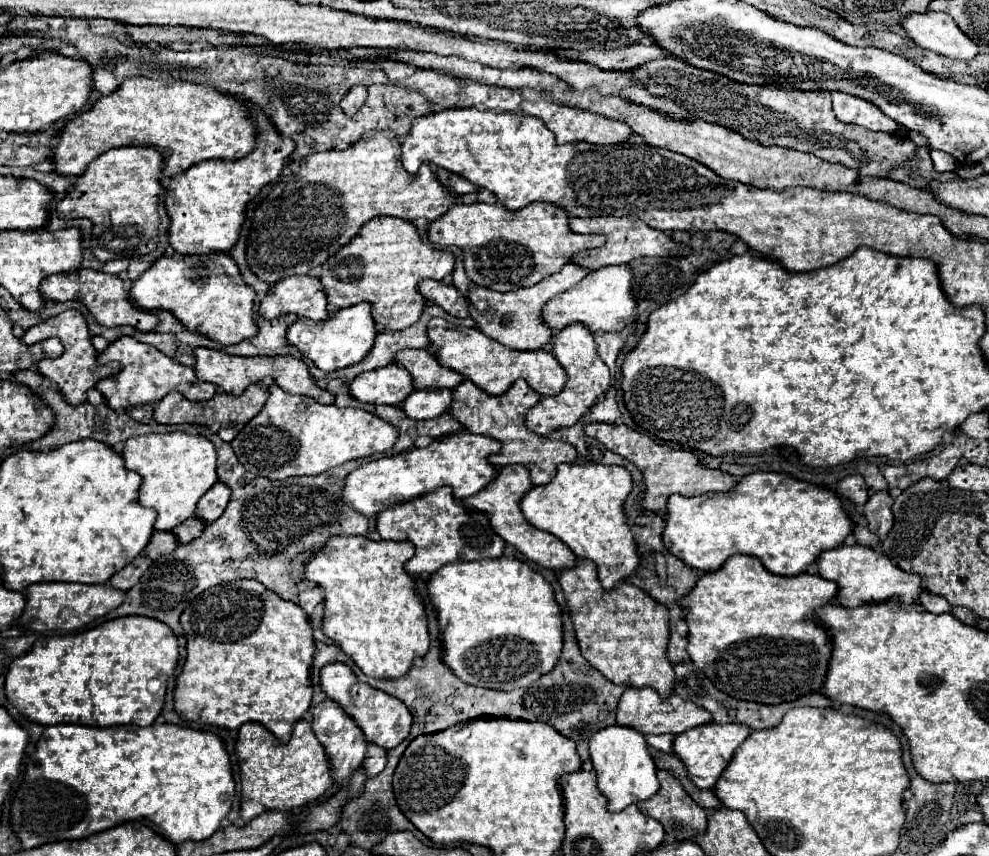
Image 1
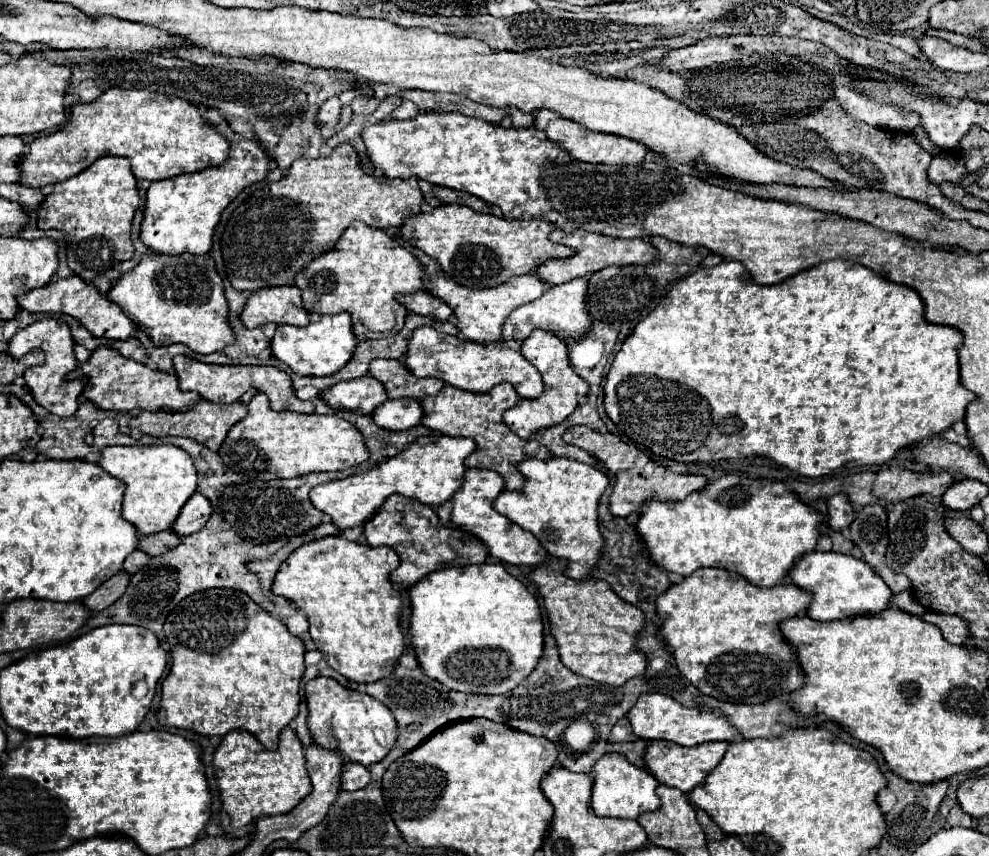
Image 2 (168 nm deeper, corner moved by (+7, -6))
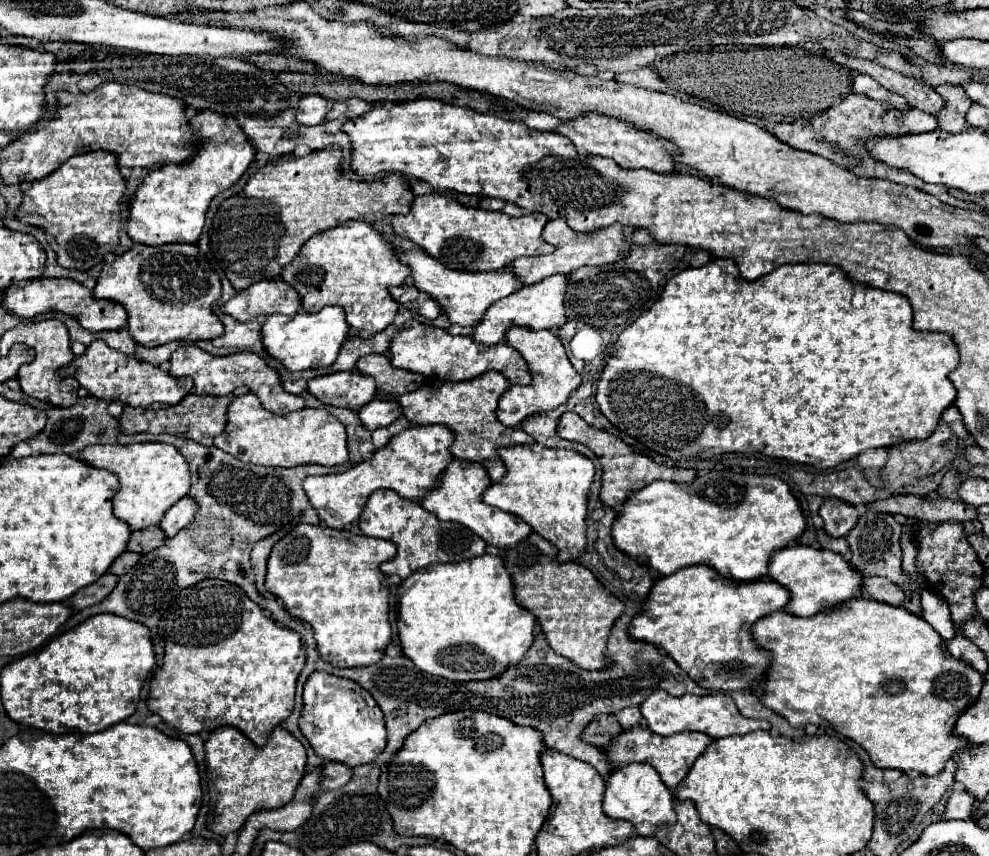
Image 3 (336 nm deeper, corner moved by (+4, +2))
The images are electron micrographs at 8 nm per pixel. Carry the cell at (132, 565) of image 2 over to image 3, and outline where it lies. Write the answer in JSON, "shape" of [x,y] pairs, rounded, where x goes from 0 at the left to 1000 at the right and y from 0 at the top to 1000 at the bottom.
{"shape":[[[125,644],[113,660],[111,660],[111,669],[113,672],[125,672],[131,662],[135,662],[135,658],[140,658],[140,653],[142,653],[142,648],[140,646],[131,646],[131,644]]]}

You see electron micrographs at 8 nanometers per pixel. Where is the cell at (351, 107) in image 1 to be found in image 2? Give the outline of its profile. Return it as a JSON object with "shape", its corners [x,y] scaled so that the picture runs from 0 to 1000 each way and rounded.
{"shape":[[[335,113],[331,116],[331,120],[327,120],[327,125],[323,127],[323,134],[321,134],[321,144],[325,148],[341,148],[343,144],[343,137],[345,137],[345,118],[343,113]]]}

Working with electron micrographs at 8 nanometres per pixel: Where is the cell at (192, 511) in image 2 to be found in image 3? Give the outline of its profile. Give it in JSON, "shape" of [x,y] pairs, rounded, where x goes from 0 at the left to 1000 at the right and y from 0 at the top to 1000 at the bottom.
{"shape":[[[186,581],[180,588],[176,588],[172,592],[172,597],[168,597],[168,602],[160,611],[160,616],[166,620],[168,627],[174,627],[174,625],[178,625],[182,618],[186,618],[194,609],[196,599],[198,599],[196,585],[192,581]]]}

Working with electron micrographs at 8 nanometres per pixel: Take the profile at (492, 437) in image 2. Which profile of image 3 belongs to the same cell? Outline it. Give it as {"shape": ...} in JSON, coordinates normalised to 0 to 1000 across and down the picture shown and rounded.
{"shape":[[[495,433],[495,436],[489,436],[475,445],[463,445],[463,447],[439,443],[439,445],[431,447],[429,452],[425,452],[423,457],[404,461],[402,471],[406,473],[406,482],[415,494],[451,496],[459,506],[459,518],[455,520],[455,532],[459,532],[463,536],[487,541],[493,550],[493,557],[497,562],[506,562],[512,553],[512,546],[504,532],[504,525],[516,522],[516,520],[526,520],[526,518],[538,518],[538,511],[532,508],[530,504],[512,499],[502,489],[502,471],[514,452],[516,452],[516,445],[510,438],[506,438],[504,433]]]}

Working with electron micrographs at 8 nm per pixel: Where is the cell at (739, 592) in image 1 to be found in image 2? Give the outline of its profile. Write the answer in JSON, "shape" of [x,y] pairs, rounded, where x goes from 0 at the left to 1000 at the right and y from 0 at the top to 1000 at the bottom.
{"shape":[[[727,662],[705,665],[693,674],[691,681],[678,683],[664,700],[664,714],[670,725],[666,742],[680,758],[687,784],[713,812],[719,812],[735,821],[774,821],[780,817],[798,817],[800,807],[806,807],[814,798],[812,782],[806,770],[806,761],[790,742],[790,725],[814,716],[820,707],[820,693],[796,681],[784,686],[759,683],[753,674],[739,674],[739,667]]]}

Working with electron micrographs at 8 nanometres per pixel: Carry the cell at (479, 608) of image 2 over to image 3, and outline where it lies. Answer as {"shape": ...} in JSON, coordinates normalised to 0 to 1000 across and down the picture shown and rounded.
{"shape":[[[487,648],[487,651],[479,651],[475,655],[465,655],[465,658],[447,658],[447,660],[435,660],[435,662],[429,662],[429,665],[423,665],[419,667],[413,676],[406,679],[406,683],[402,686],[402,744],[404,744],[404,756],[406,756],[406,763],[419,772],[419,777],[425,782],[425,784],[431,784],[435,789],[447,789],[451,793],[457,793],[457,796],[487,796],[487,793],[495,793],[495,791],[504,791],[506,784],[512,784],[512,779],[524,775],[524,770],[528,770],[528,765],[534,761],[536,751],[540,749],[540,742],[538,742],[538,735],[542,730],[542,723],[536,714],[528,711],[522,702],[520,702],[520,681],[508,658],[506,651],[502,648]]]}

